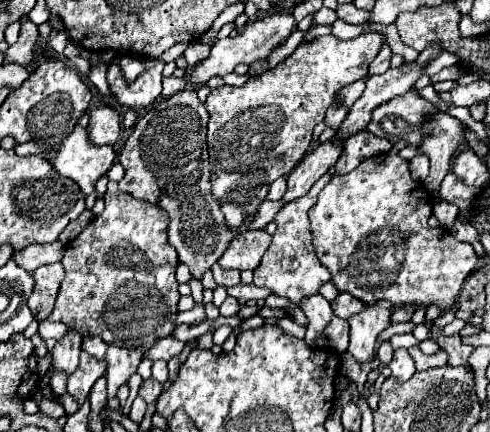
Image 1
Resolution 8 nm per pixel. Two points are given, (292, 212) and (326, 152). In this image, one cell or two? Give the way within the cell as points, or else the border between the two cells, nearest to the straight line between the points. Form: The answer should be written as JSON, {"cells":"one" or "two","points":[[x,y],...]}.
{"cells":"two","points":[[284,204],[303,197],[304,194],[309,192],[309,189],[315,184],[317,179],[328,173]]}

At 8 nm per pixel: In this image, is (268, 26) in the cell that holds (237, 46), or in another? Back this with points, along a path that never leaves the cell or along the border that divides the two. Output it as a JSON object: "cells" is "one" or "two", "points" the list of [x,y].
{"cells":"one","points":[[253,35]]}

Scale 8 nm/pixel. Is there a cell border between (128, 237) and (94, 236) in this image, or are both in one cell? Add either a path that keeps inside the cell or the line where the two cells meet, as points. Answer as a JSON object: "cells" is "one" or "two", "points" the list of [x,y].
{"cells":"one","points":[[111,227]]}

